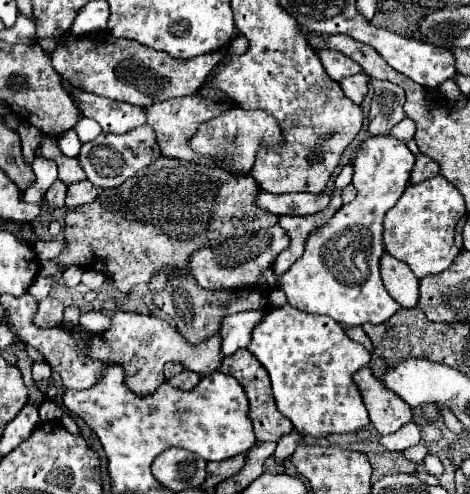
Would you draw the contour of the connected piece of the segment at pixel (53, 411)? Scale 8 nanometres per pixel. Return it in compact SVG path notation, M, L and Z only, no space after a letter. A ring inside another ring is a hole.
M44 400L39 407L39 416L41 423L58 421L64 411L56 404L49 404L49 401Z

